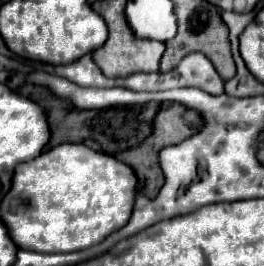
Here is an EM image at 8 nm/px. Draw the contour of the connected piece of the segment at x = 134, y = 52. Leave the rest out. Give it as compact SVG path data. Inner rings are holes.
M113 20L113 24L107 24L109 40L93 52L95 64L109 78L125 78L135 72L157 72L159 70L159 60L165 52L165 44L157 40L139 40L133 36L131 28L127 26L129 24L117 24L117 20Z

